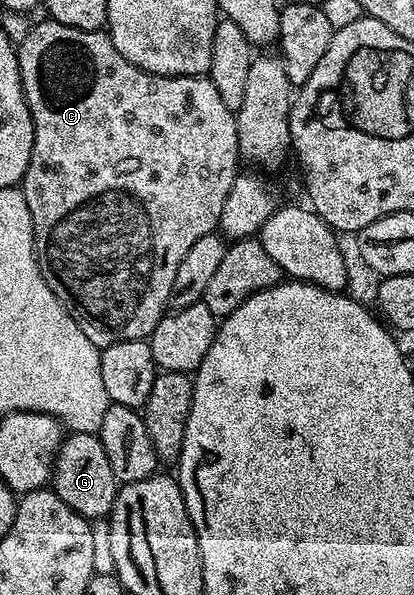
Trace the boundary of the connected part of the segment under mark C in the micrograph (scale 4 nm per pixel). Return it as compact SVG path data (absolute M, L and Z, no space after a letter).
M43 18L40 24L39 21L32 23L25 38L18 41L17 51L23 93L35 127L29 166L21 181L21 191L25 206L29 206L35 235L35 261L49 290L57 294L63 309L71 315L73 322L77 322L77 326L81 326L85 338L89 338L95 348L102 350L113 346L113 342L147 340L157 322L168 311L173 278L177 278L177 266L181 266L181 258L185 258L197 238L210 236L219 227L221 210L225 210L225 198L229 198L229 190L241 165L235 113L225 106L221 94L217 94L217 86L213 86L210 75L162 76L141 70L126 60L121 50L113 46L110 35L103 30L77 30L73 26Z

